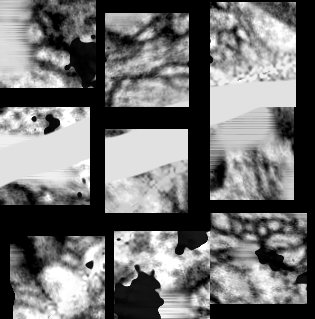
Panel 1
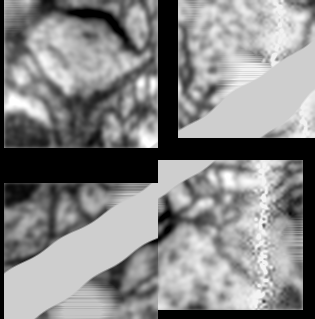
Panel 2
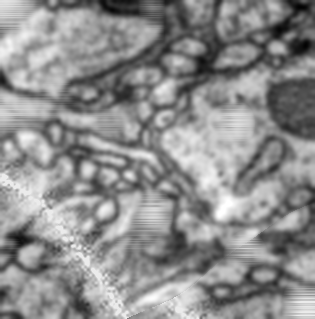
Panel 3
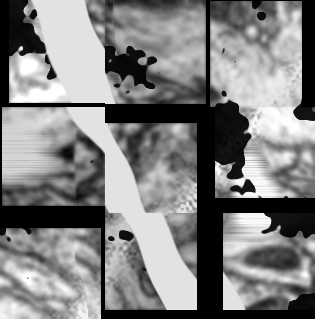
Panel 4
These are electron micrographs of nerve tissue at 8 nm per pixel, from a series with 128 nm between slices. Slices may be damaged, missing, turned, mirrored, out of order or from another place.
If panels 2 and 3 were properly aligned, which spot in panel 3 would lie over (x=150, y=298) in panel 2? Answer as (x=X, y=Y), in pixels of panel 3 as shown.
(x=205, y=111)

